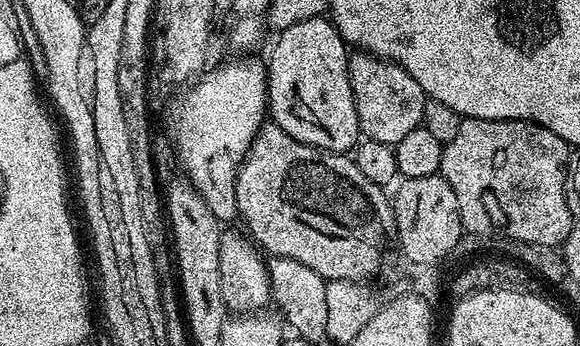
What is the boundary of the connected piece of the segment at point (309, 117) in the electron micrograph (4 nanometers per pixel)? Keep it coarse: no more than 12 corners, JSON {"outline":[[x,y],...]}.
{"outline":[[331,18],[298,21],[266,59],[271,122],[351,152],[350,51]]}

